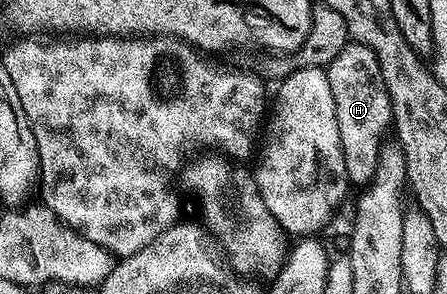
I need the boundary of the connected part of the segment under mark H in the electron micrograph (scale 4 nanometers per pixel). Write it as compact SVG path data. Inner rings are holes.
M351 42L344 46L344 50L340 50L340 54L336 54L336 58L332 58L332 62L324 69L324 71L328 78L328 87L332 90L332 102L336 106L336 130L340 130L340 146L344 150L344 170L346 171L346 176L350 180L351 185L364 186L368 184L371 177L374 176L375 166L378 165L378 151L382 148L384 143L384 137L382 137L382 134L385 130L387 132L388 127L392 122L390 114L390 95L384 86L384 74L380 74L380 62L376 62L376 54L372 54L372 50L368 50L368 46Z

